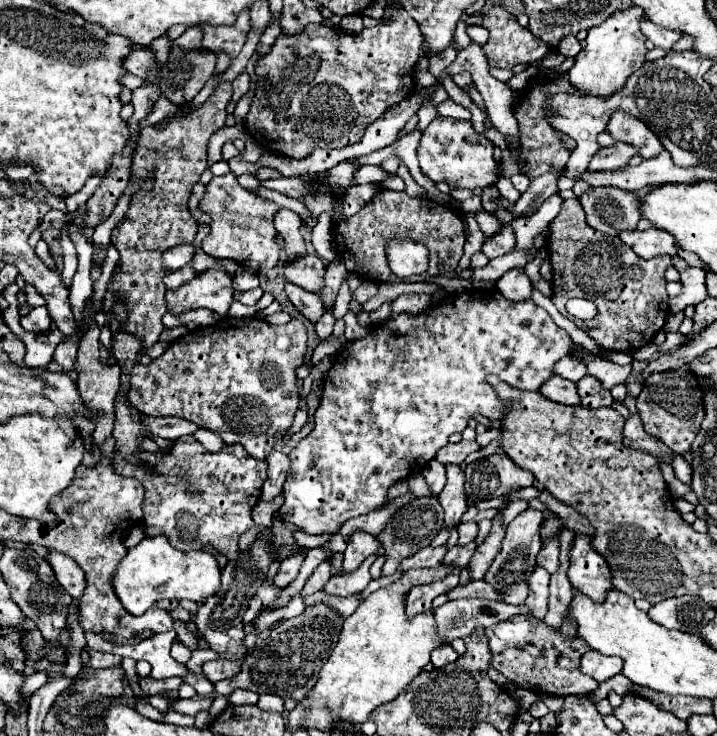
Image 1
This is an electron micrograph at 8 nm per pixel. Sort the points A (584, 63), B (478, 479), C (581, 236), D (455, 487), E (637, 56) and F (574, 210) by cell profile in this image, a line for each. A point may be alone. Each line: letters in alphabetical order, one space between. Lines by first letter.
A E
B
C F
D

